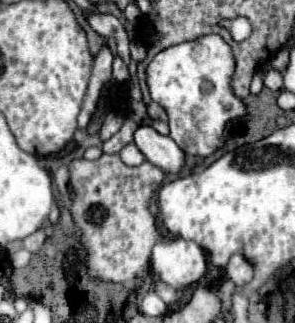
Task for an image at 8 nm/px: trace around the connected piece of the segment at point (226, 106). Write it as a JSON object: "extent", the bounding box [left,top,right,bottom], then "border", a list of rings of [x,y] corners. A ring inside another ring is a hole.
{"extent":[147,35,247,157],"border":[[[203,35],[159,51],[147,65],[147,87],[155,103],[167,113],[171,139],[193,157],[209,157],[223,147],[223,129],[235,117],[247,113],[243,99],[235,95],[231,79],[235,73],[233,49],[219,35]]]}

